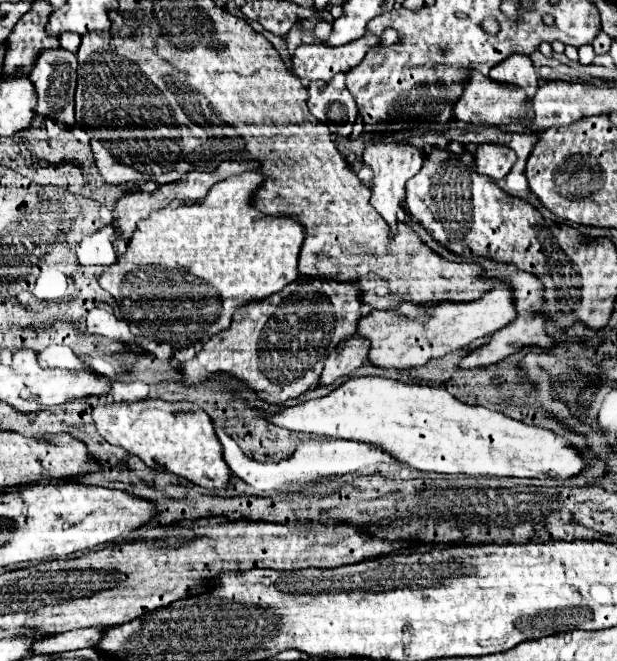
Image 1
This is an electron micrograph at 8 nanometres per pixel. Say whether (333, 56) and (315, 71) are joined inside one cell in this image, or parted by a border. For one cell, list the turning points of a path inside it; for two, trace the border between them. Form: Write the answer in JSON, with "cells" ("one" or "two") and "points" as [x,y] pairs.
{"cells":"one","points":[[324,64]]}

